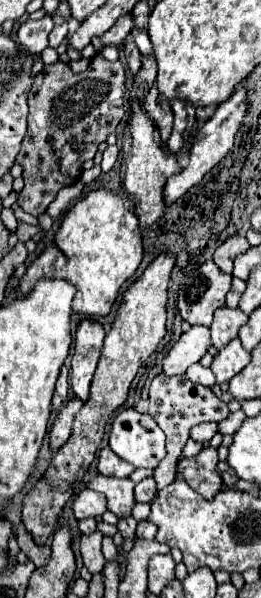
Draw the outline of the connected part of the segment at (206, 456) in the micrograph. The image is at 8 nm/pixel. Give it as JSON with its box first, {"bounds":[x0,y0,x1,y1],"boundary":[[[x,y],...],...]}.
{"bounds":[178,446,222,500],"boundary":[[[206,446],[198,456],[180,460],[178,472],[184,476],[184,480],[192,490],[196,490],[206,500],[212,500],[212,496],[216,496],[216,492],[220,492],[222,488],[216,464],[218,464],[218,452]]]}

